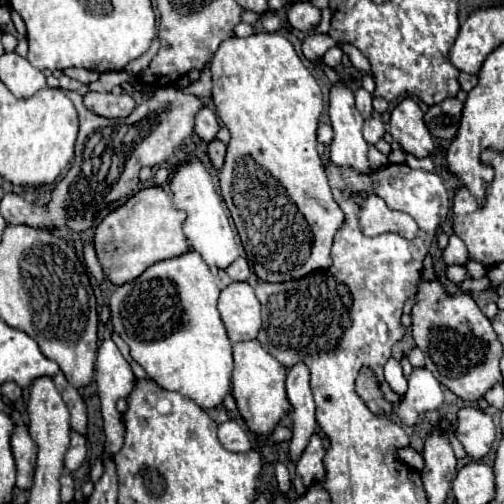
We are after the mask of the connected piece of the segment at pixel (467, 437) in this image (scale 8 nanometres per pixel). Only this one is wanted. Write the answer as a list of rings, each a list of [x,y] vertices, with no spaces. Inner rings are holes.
[[[462,408],[458,412],[456,436],[462,442],[468,456],[480,460],[492,450],[496,440],[496,426],[492,416],[484,414],[478,408]]]

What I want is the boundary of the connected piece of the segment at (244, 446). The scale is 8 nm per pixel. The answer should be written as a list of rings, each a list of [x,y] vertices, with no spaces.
[[[234,420],[218,424],[218,440],[230,452],[246,452],[252,448],[252,442],[246,430],[240,428],[240,424]]]

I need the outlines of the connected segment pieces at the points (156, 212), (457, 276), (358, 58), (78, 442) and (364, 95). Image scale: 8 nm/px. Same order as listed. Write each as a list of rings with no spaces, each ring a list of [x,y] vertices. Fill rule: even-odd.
[[[150,186],[136,192],[116,210],[108,212],[96,226],[94,248],[104,274],[116,286],[136,280],[148,266],[184,254],[190,244],[182,232],[186,214],[172,206],[172,196],[160,186]]]
[[[450,266],[448,270],[446,270],[446,276],[452,280],[452,282],[464,282],[464,280],[468,280],[470,278],[470,272],[466,270],[466,266]]]
[[[348,43],[340,44],[340,49],[349,56],[352,65],[358,71],[365,71],[372,76],[371,66],[368,59],[355,47]]]
[[[70,430],[70,450],[66,454],[66,468],[72,472],[86,460],[86,438],[74,430]]]
[[[358,88],[356,90],[356,108],[360,110],[360,114],[364,118],[370,118],[374,114],[374,108],[372,108],[372,96],[364,90],[364,88]]]

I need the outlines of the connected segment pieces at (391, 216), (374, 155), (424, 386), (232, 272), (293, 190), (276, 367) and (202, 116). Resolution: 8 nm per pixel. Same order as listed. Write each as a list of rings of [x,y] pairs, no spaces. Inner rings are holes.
[[[352,192],[352,200],[360,206],[360,230],[364,236],[380,236],[386,232],[400,234],[406,240],[416,236],[416,222],[404,212],[390,210],[380,196]]]
[[[372,146],[372,148],[370,148],[370,152],[368,152],[368,160],[370,160],[372,170],[378,170],[378,168],[382,168],[382,166],[386,166],[386,164],[388,164],[388,158],[386,158],[384,154],[380,154],[374,146]]]
[[[412,368],[408,376],[408,390],[398,404],[396,412],[406,424],[416,424],[418,414],[426,410],[438,410],[444,404],[442,384],[432,376],[428,368]]]
[[[238,258],[236,262],[232,262],[232,266],[228,266],[226,268],[226,274],[232,278],[232,280],[248,280],[248,276],[252,274],[250,272],[250,266],[248,266],[248,262],[244,260],[244,258]]]
[[[270,32],[252,34],[248,38],[228,38],[228,42],[218,46],[210,70],[216,112],[232,134],[220,172],[220,188],[254,274],[264,282],[288,282],[304,278],[314,270],[328,270],[328,266],[332,266],[332,240],[344,224],[344,212],[332,198],[324,162],[316,152],[316,128],[324,108],[316,78],[302,64],[292,44],[284,36]]]
[[[246,340],[236,342],[234,348],[234,370],[232,370],[232,396],[236,398],[238,412],[242,414],[248,428],[262,436],[262,440],[268,438],[268,432],[278,426],[278,420],[288,414],[290,404],[286,398],[286,370],[284,366],[260,346],[258,340]]]
[[[202,108],[196,116],[196,128],[194,132],[204,140],[204,142],[212,142],[216,138],[216,132],[220,130],[220,124],[218,124],[218,116],[214,110],[210,108]]]

